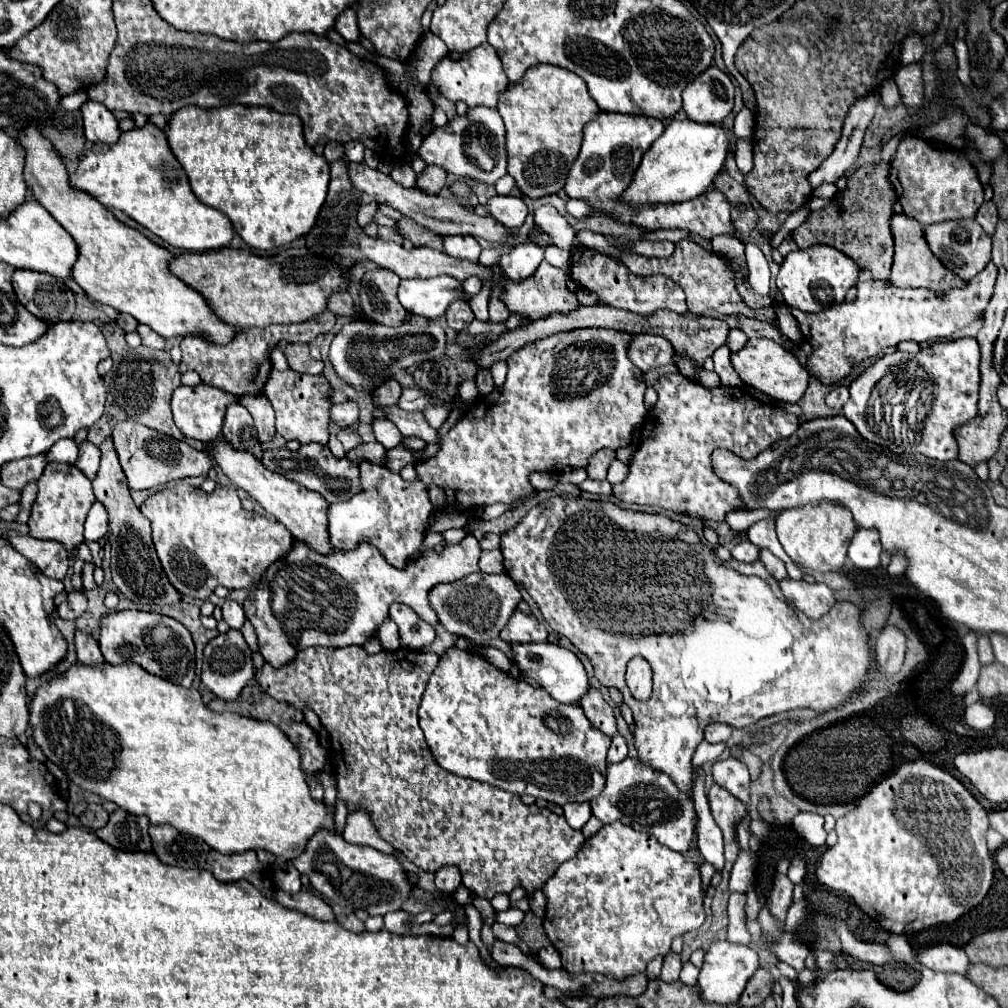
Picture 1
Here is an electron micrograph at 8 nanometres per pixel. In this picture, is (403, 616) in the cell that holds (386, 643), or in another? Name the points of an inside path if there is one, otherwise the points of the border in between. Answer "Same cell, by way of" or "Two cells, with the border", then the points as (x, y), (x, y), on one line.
Two cells, with the border (390, 618), (398, 625), (400, 648)

